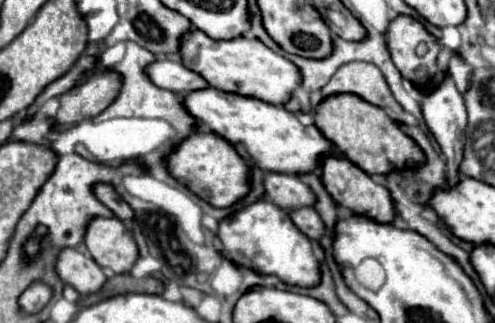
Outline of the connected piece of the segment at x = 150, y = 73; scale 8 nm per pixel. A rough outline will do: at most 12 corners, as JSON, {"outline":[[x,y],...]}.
{"outline":[[158,54],[145,67],[161,89],[189,93],[207,87],[179,54]]}

